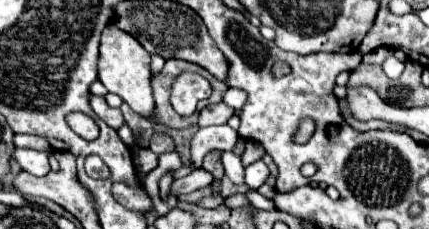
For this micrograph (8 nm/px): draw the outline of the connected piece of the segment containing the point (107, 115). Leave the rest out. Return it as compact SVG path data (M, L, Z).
M92 95L92 97L90 97L90 105L92 105L94 113L96 113L106 125L110 125L112 129L118 131L118 129L124 125L124 117L122 117L120 109L112 109L112 107L108 107L106 101L104 101L104 97L96 97L96 95Z

